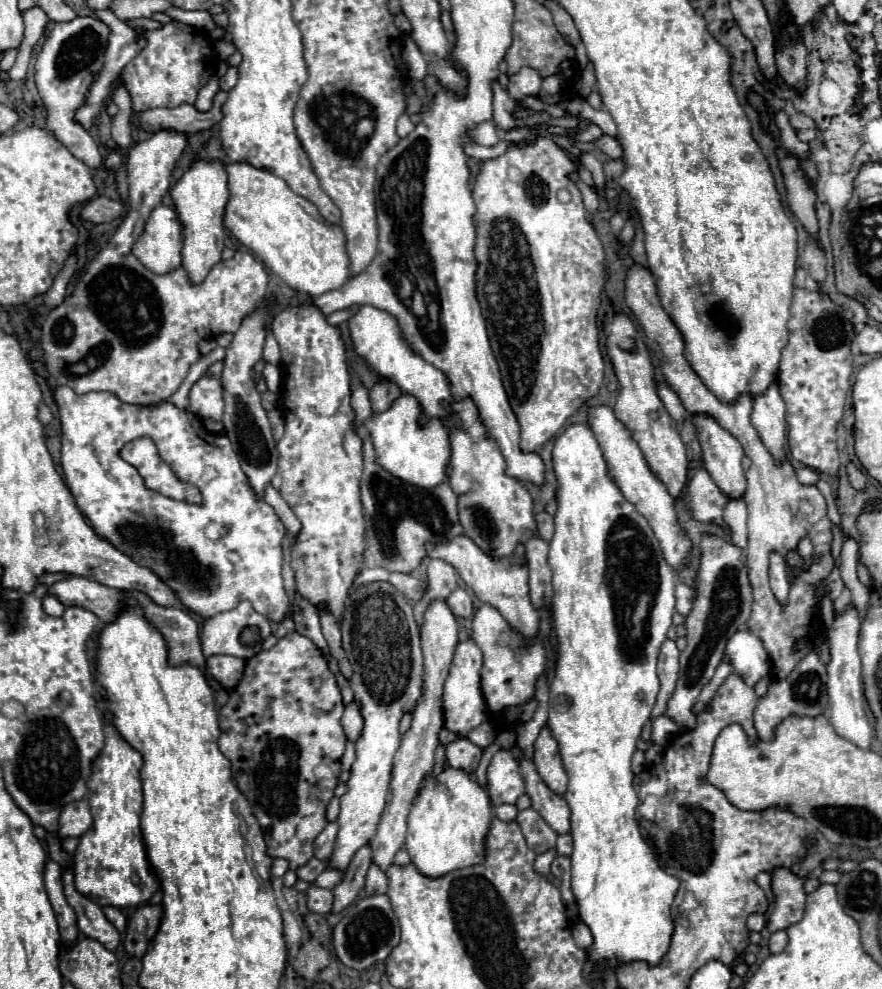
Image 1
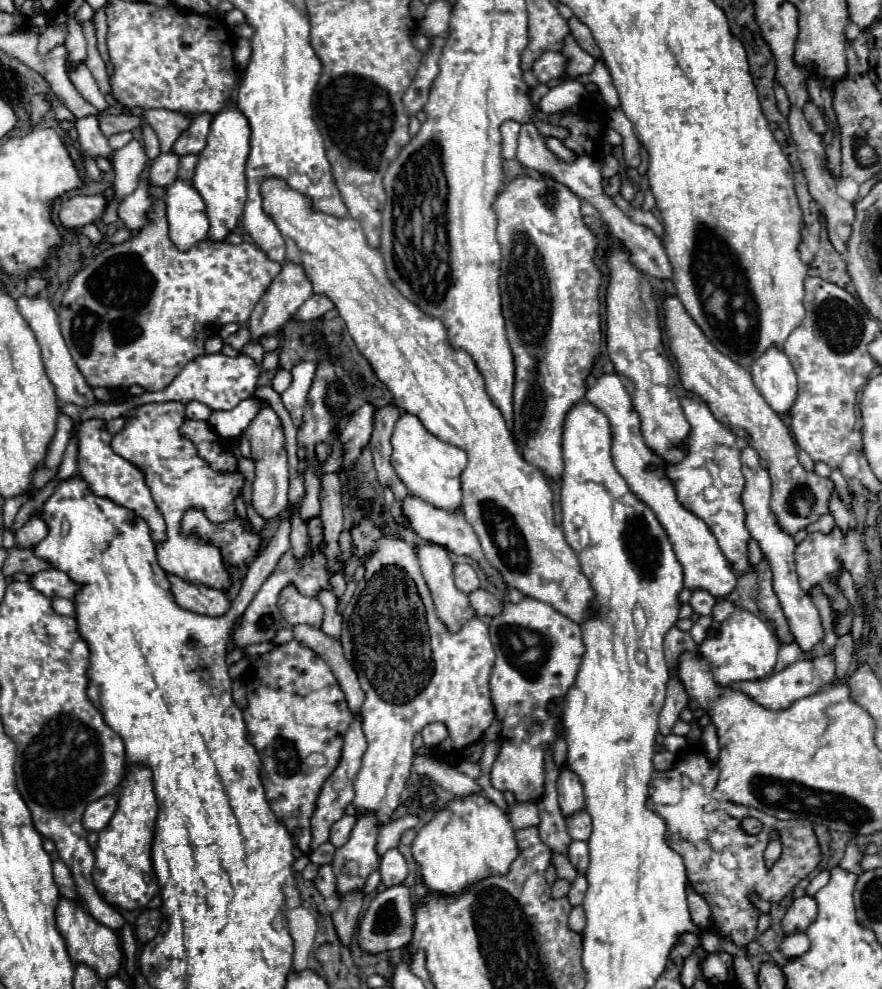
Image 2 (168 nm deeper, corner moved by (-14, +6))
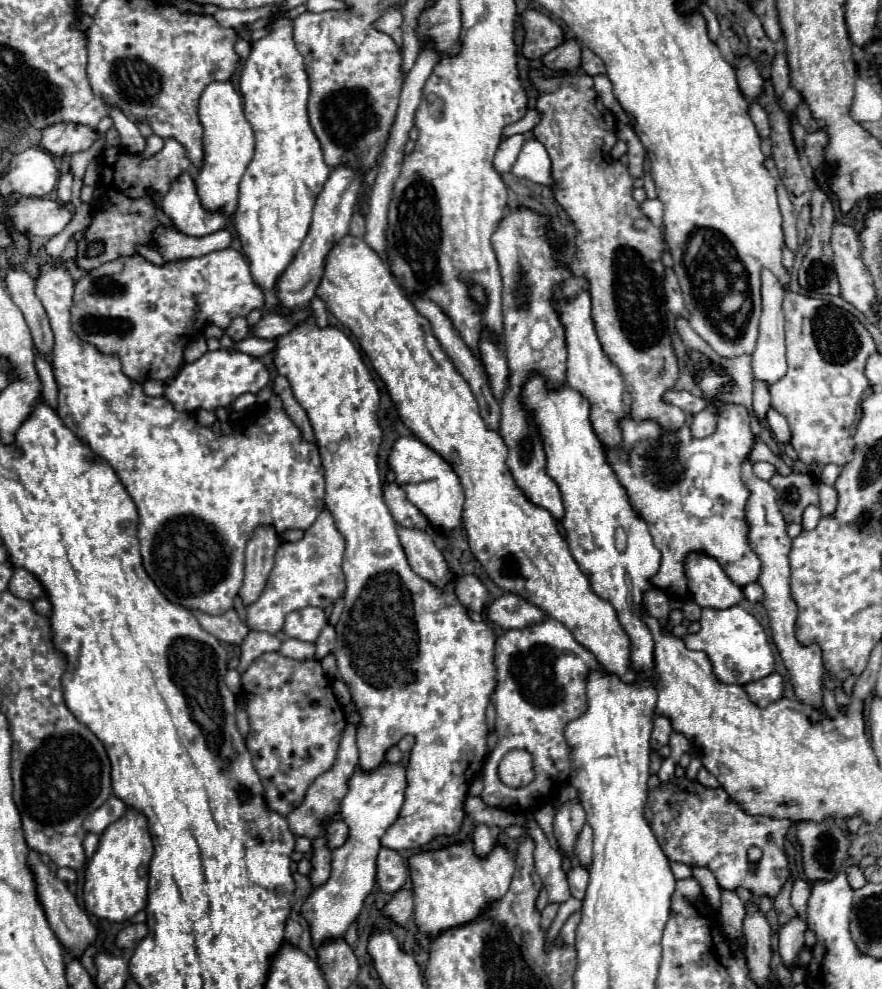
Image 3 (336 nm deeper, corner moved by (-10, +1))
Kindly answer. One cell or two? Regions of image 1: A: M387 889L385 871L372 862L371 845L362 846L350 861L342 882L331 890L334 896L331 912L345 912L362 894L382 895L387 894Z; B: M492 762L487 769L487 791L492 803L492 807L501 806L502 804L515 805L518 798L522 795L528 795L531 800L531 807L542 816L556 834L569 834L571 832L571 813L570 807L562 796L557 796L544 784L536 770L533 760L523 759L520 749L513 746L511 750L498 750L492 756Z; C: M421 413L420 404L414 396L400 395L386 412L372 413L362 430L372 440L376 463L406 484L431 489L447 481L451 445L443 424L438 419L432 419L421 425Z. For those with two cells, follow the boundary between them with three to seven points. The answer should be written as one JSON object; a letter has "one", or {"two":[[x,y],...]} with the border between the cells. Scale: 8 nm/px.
{"A":{"two":[[372,862],[365,873],[363,893]]},"B":{"two":[[511,750],[519,763],[519,772],[523,777],[525,794]]},"C":"one"}

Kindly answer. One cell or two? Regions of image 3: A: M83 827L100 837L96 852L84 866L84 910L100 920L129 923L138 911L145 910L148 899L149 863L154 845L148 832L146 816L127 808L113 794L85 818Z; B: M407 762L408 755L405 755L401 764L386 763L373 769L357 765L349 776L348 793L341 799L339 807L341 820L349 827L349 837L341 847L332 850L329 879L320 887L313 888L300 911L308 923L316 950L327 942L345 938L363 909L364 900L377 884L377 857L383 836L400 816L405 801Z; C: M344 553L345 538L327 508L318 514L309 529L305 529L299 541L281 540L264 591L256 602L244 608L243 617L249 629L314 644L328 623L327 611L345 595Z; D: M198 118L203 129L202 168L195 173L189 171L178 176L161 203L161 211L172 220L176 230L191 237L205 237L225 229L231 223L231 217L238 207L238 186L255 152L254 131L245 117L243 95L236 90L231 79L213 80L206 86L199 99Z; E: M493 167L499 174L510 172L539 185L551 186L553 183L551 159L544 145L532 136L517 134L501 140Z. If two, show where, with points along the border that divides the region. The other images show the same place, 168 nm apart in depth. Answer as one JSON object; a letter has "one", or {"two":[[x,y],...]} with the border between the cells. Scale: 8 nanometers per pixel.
{"A":{"two":[[127,808],[120,818],[112,822],[98,835]]},"B":"one","C":{"two":[[326,611],[319,606],[311,605],[292,610],[285,617],[282,633]]},"D":{"two":[[194,173],[193,177],[200,202],[208,210],[223,212],[230,218]]},"E":{"two":[[526,137],[513,165],[509,169],[510,171]]}}

